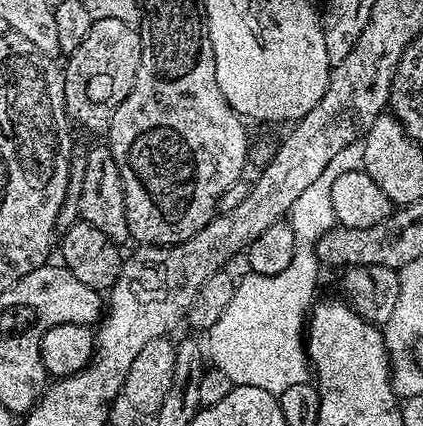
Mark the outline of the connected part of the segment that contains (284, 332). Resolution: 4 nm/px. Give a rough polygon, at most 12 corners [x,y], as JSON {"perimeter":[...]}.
{"perimeter":[[348,143],[292,203],[280,275],[247,272],[208,331],[234,386],[277,395],[311,380],[304,344],[336,225],[332,183],[362,169]]}

